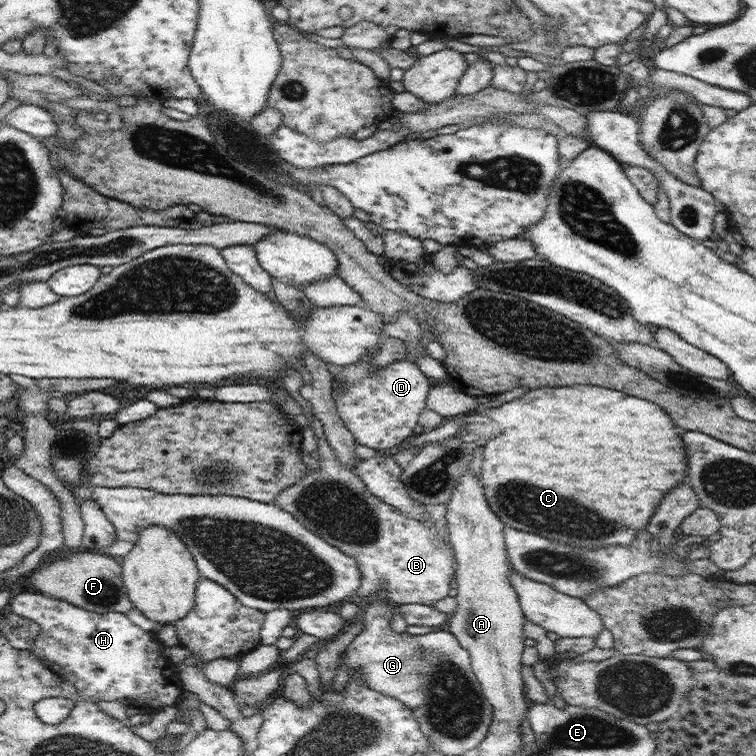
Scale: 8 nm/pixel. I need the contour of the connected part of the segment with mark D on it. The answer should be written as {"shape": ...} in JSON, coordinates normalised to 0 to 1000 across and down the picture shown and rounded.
{"shape":[[[487,467],[455,487],[434,481],[434,489],[450,500],[439,515],[440,528],[455,563],[466,571],[470,587],[508,597],[526,590],[545,575],[554,561],[556,546],[565,540],[563,526],[571,511],[552,481],[537,474],[495,488],[492,471]]]}

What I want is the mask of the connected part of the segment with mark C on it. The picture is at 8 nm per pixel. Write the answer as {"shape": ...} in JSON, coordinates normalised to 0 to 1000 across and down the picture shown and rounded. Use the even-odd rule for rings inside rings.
{"shape":[[[788,511],[714,512],[709,516],[700,516],[701,519],[696,519],[693,524],[683,526],[677,532],[648,534],[648,540],[638,545],[659,558],[659,563],[664,566],[664,574],[643,582],[639,603],[632,607],[638,614],[639,651],[651,677],[657,680],[657,685],[668,697],[683,698],[689,704],[717,709],[725,714],[733,714],[733,717],[743,717],[743,720],[755,722],[757,726],[782,729],[815,720],[832,722],[843,712],[843,708],[856,698],[877,657],[885,653],[886,648],[896,646],[894,640],[905,639],[902,632],[909,632],[910,603],[905,595],[902,574],[897,574],[897,571],[902,571],[901,567],[889,558],[889,553],[876,542],[873,536],[868,537],[866,530],[847,529],[847,526],[831,524],[825,519],[812,519],[812,516],[788,513]]]}

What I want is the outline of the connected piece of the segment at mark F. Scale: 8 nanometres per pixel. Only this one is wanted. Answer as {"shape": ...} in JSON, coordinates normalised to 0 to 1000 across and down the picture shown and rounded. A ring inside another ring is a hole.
{"shape":[[[101,730],[85,739],[56,746],[42,755],[40,770],[48,784],[85,794],[103,804],[128,811],[160,810],[167,812],[176,804],[161,770],[160,747],[149,737],[134,731]]]}

